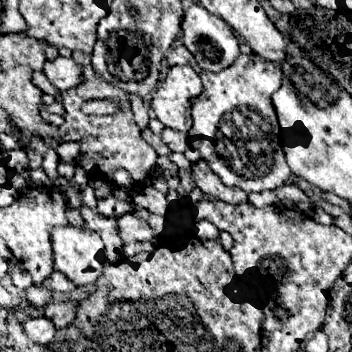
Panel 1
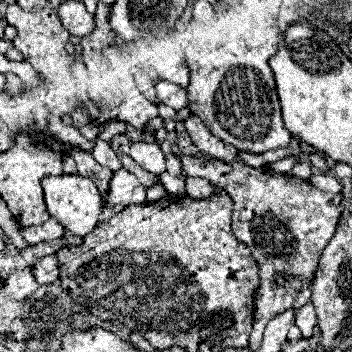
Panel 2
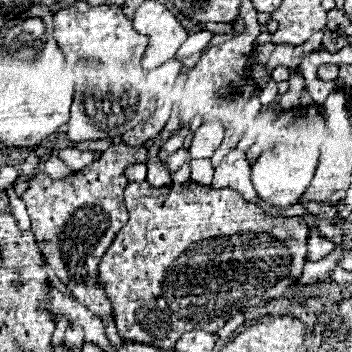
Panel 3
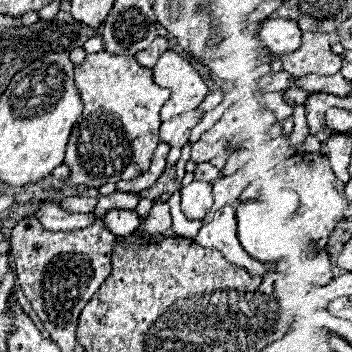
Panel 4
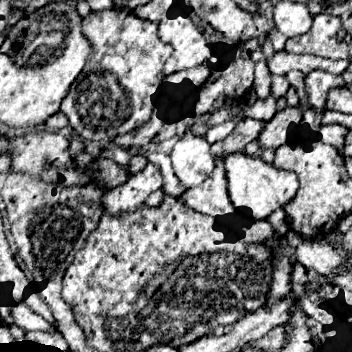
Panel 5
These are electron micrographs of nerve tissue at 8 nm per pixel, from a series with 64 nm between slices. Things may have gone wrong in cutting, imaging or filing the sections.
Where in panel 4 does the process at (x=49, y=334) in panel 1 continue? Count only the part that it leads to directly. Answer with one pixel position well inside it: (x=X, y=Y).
(x=341, y=307)

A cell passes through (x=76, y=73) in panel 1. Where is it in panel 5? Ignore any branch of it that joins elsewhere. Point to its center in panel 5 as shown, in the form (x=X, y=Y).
(x=293, y=19)

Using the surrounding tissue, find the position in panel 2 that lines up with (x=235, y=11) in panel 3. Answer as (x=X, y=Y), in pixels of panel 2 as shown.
(x=105, y=29)

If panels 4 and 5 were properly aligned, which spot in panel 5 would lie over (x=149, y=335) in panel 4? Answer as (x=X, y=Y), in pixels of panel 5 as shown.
(x=137, y=294)

